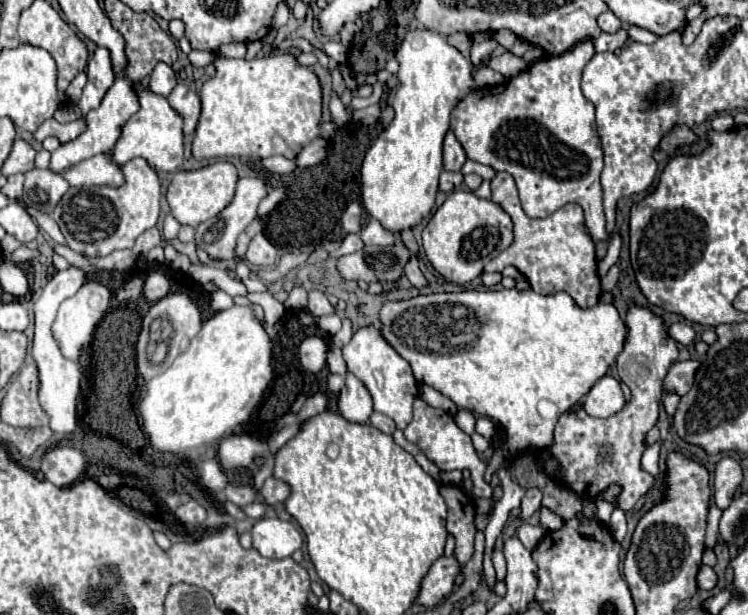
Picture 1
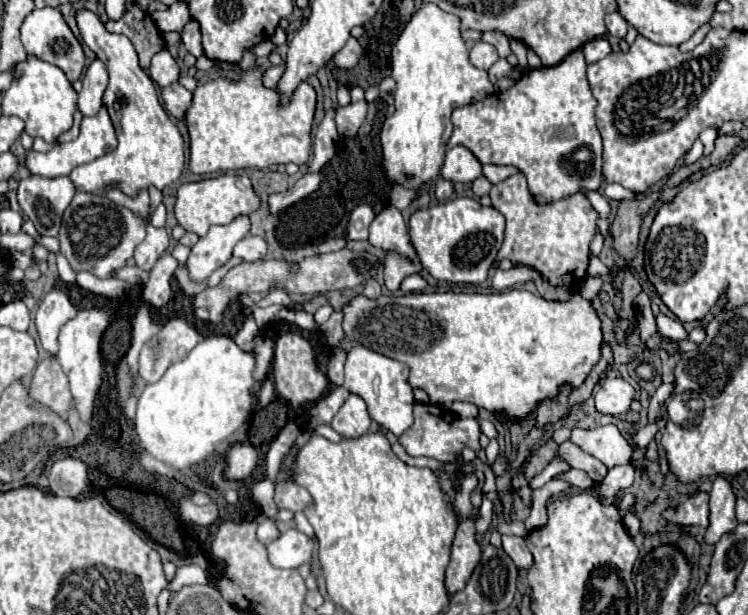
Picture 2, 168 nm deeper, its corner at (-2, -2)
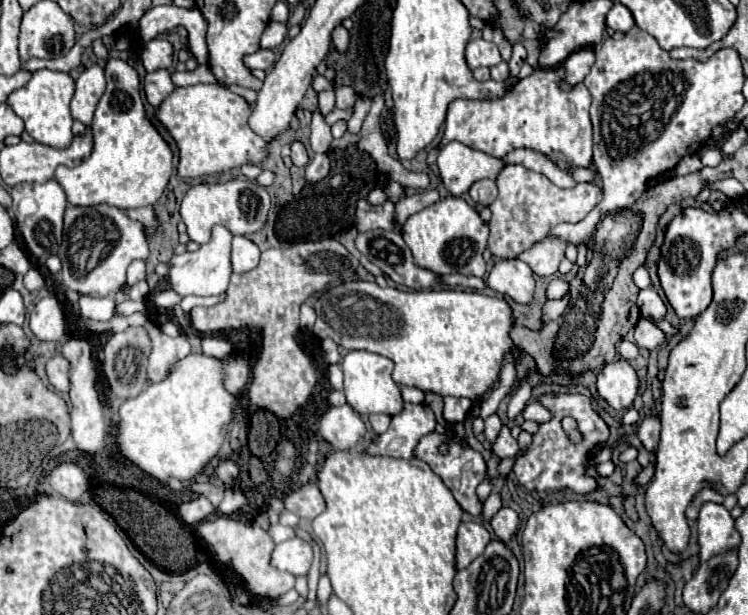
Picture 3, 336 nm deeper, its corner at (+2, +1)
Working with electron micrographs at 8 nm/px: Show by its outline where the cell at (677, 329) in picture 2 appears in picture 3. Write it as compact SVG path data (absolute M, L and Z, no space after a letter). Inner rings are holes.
M653 287L639 291L637 305L639 305L639 309L641 309L641 315L643 315L643 317L651 317L651 319L655 319L655 321L665 319L667 307L665 307L665 303L661 301L661 297L657 295L657 291L655 291Z

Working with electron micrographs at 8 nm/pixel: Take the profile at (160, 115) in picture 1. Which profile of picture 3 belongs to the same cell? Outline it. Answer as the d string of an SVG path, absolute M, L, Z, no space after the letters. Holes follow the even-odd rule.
M111 57L105 65L105 79L107 79L107 89L103 97L99 99L99 105L95 109L95 119L91 123L93 129L93 153L89 155L87 161L81 165L69 169L69 167L57 167L55 179L67 193L67 201L71 205L99 205L99 203L109 203L119 209L129 209L129 207L145 207L153 205L161 193L165 191L171 171L173 171L173 151L169 143L163 139L163 135L155 129L155 125L149 121L143 97L141 97L141 79L139 73L135 71L133 65L129 65L123 59Z

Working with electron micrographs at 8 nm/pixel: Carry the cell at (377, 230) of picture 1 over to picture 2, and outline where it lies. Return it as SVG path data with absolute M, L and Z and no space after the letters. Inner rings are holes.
M395 206L383 208L373 218L369 226L369 242L381 250L395 250L395 252L401 252L403 256L417 258L409 240L407 224Z

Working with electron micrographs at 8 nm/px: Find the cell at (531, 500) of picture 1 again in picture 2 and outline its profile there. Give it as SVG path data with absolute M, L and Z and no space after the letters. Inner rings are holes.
M571 468L571 470L565 472L565 474L561 474L561 478L571 480L573 486L577 486L577 488L589 488L589 486L593 484L593 480L589 478L587 472L583 472L583 470L575 470L575 468Z

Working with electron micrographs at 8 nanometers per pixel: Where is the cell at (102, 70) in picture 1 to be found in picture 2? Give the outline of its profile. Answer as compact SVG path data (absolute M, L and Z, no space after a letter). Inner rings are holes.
M95 60L83 76L83 88L79 92L79 102L77 108L83 116L95 116L101 110L101 98L107 88L107 72L105 64L101 60Z

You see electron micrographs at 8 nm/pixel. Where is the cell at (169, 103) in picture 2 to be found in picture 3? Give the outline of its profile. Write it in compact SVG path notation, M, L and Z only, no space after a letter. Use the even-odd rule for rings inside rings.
M165 69L147 73L145 79L143 79L143 87L145 87L147 101L149 101L153 107L159 107L161 101L165 101L165 97L167 97L169 93L173 93L173 89L175 89L175 85L173 85L173 81L171 81L171 75L169 75L169 71L165 71Z

